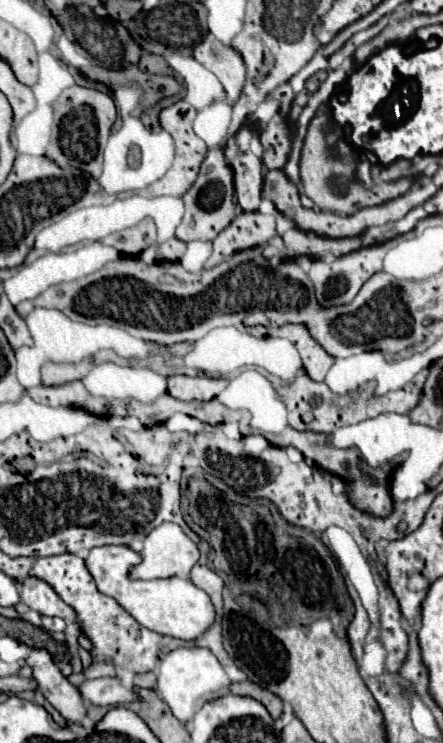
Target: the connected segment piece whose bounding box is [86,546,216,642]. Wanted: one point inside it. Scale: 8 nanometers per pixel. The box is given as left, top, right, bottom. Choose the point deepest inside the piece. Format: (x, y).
(176, 608)

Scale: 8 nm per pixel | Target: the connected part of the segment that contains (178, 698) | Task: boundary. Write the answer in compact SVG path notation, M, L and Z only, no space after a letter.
M180 648L170 652L160 662L160 674L158 674L158 692L162 700L170 706L172 714L180 720L180 724L188 726L194 718L194 714L210 700L222 698L230 694L232 680L226 676L224 668L216 660L214 654L210 654L206 648Z

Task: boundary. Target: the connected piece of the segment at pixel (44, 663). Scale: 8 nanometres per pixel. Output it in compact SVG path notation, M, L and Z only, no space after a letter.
M32 650L32 656L26 662L32 666L32 676L38 682L42 694L60 712L60 716L66 722L80 722L86 716L84 700L76 686L66 682L52 656L46 650Z

